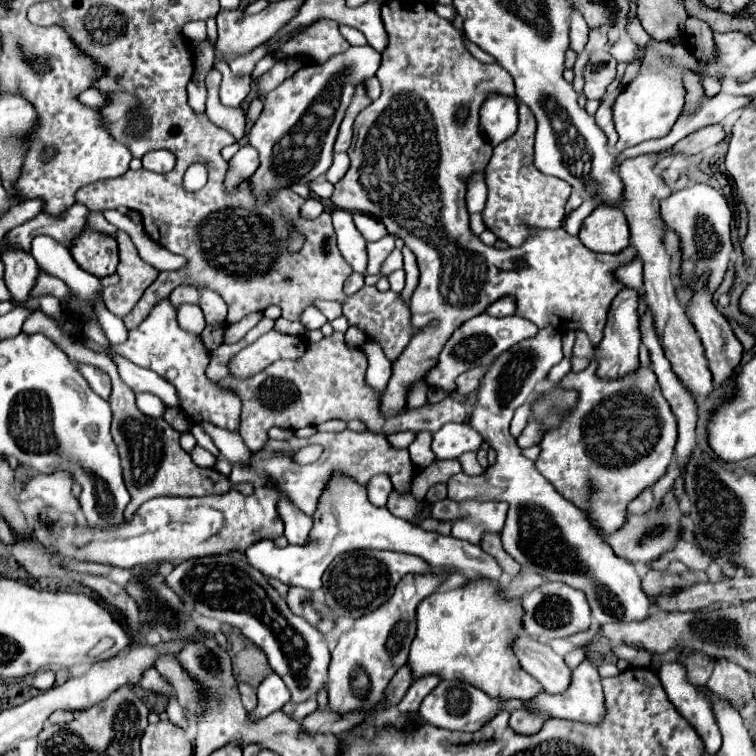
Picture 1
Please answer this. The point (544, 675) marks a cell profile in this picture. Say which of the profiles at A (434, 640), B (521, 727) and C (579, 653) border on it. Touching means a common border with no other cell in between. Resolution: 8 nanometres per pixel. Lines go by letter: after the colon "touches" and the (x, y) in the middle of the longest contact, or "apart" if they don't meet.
A: touches (523, 668)
B: apart
C: touches (566, 664)

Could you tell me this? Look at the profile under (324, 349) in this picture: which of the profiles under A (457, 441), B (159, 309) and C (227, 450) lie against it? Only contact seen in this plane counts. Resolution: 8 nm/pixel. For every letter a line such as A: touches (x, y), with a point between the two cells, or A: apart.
A: touches (447, 423)
B: touches (225, 386)
C: touches (244, 442)

